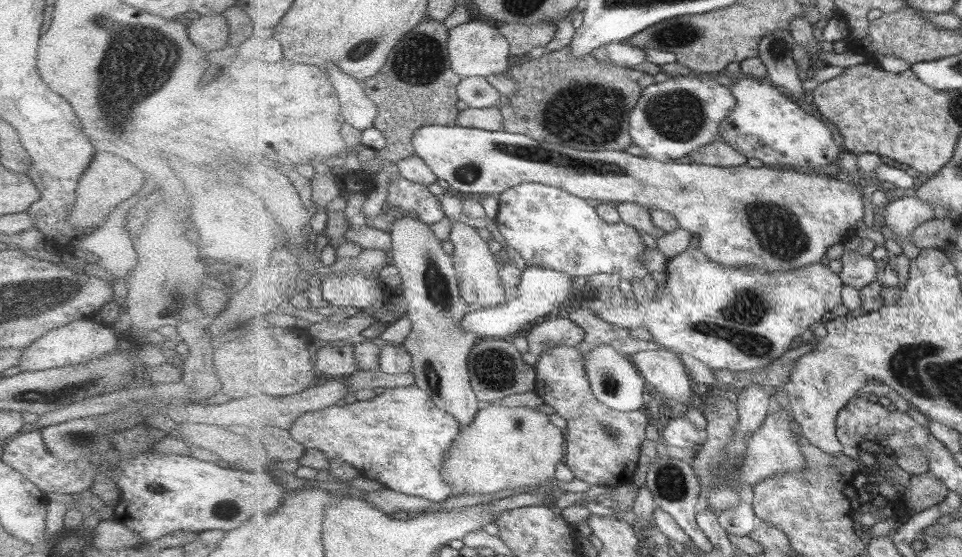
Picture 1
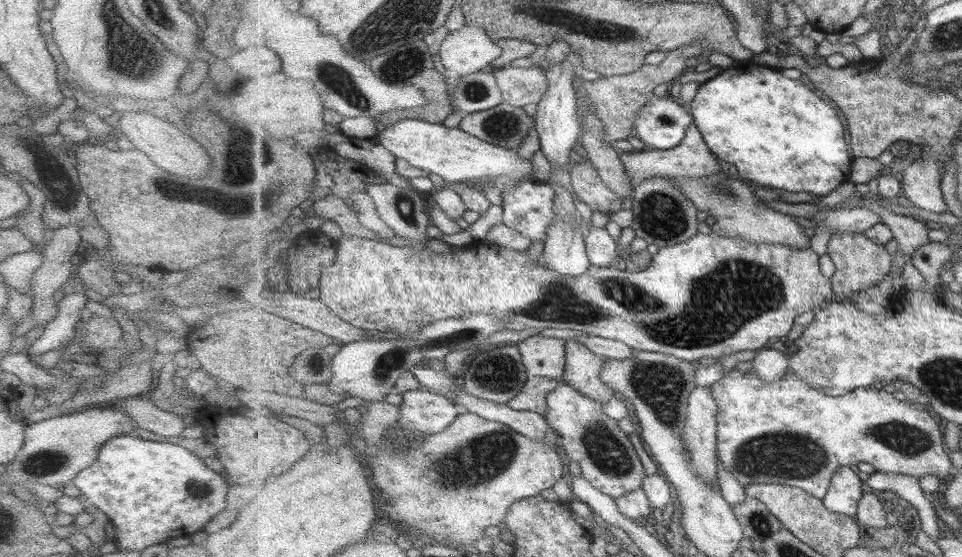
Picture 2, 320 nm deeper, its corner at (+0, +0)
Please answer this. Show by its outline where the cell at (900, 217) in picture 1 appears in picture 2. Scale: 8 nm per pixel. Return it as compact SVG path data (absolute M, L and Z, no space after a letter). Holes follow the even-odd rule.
M856 207L818 212L813 222L816 222L816 227L813 228L814 235L811 238L813 250L817 251L819 256L823 256L828 254L830 240L835 233L863 233L882 221L881 215L864 207Z

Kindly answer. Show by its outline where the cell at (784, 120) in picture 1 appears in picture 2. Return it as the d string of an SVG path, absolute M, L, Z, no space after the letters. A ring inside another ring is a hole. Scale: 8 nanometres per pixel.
M751 61L737 64L735 68L721 70L715 77L702 83L690 104L694 124L700 129L709 149L721 161L734 165L738 177L745 182L825 197L850 181L854 158L849 154L845 126L837 110L801 80L785 76L783 70Z

